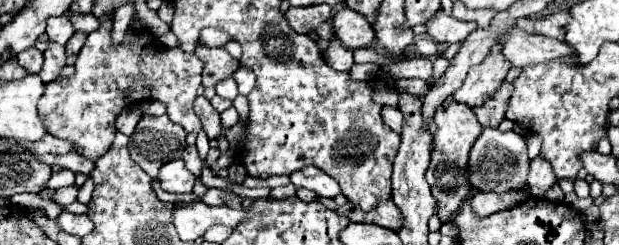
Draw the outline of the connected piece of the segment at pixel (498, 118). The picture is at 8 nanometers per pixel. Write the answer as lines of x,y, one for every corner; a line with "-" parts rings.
502,82
502,86
494,92
494,96
486,98
486,102
482,106
476,106
472,108
478,122
484,126
484,128
496,128
502,120
504,120
504,112
506,112
506,102
512,94
514,86
508,84
508,82

